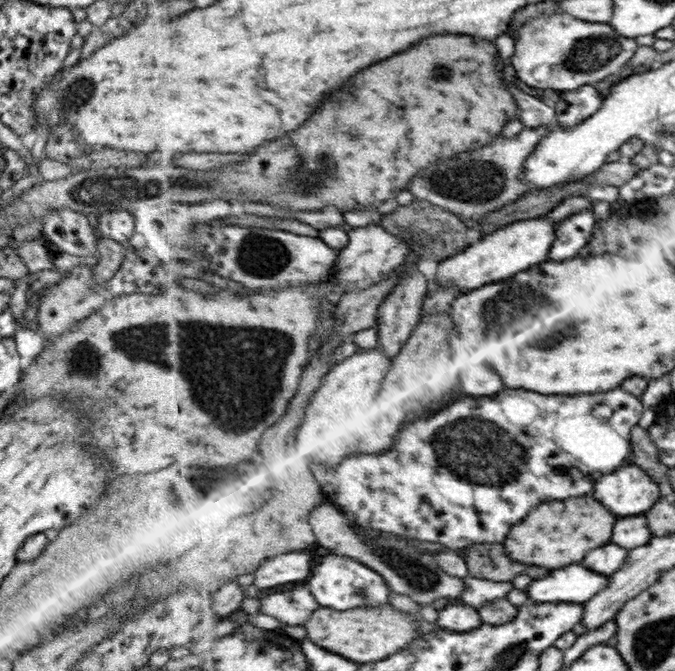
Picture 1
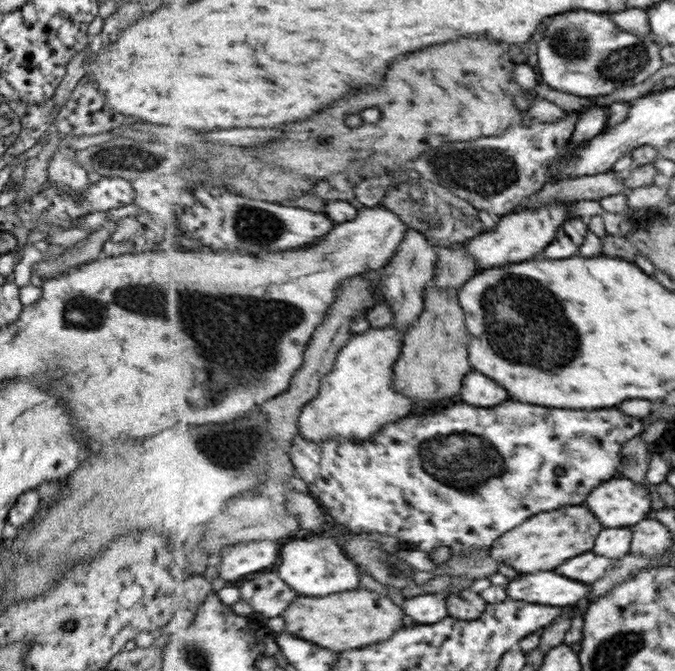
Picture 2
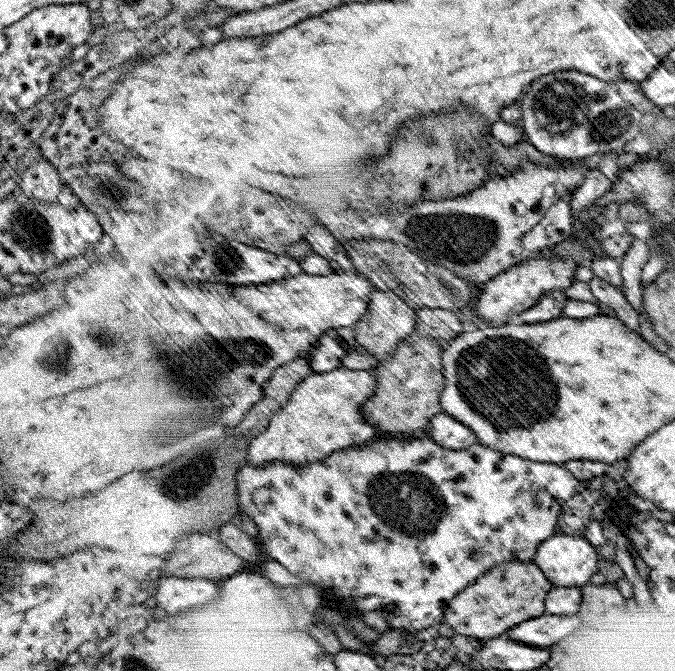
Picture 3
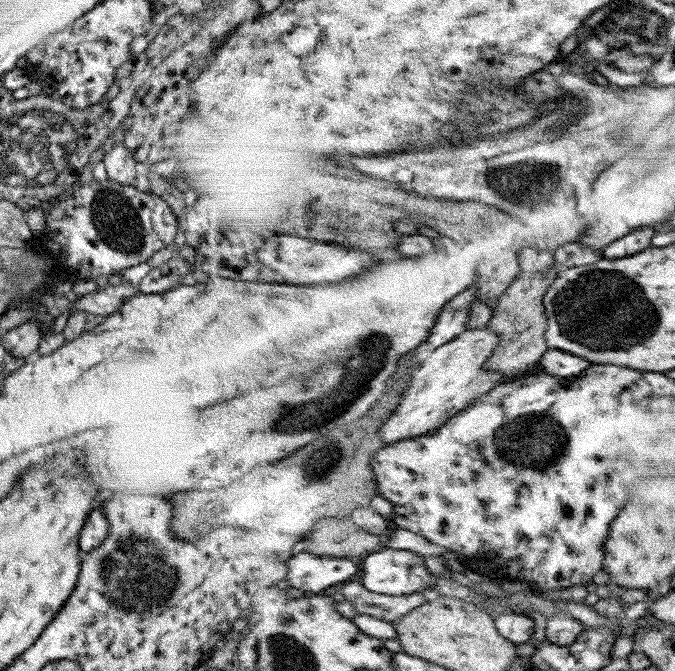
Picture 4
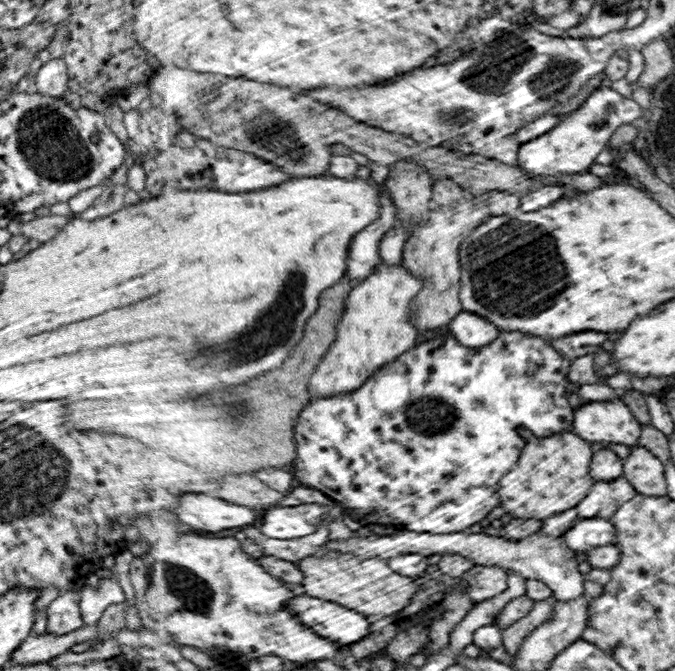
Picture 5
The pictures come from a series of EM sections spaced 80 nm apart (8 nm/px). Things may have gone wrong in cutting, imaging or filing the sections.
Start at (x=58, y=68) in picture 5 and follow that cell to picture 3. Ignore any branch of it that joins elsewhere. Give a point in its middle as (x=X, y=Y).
(x=38, y=181)

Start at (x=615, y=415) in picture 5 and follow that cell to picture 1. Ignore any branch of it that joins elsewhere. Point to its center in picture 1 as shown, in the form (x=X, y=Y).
(x=631, y=491)

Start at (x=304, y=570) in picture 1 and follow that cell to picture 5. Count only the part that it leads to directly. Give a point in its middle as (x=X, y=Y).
(x=207, y=514)

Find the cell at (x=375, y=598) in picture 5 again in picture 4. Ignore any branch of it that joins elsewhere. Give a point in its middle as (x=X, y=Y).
(x=454, y=634)

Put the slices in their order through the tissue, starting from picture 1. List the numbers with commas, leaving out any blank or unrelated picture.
1, 2, 3, 4, 5

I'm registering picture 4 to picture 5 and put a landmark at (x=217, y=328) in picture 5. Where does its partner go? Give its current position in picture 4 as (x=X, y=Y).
(x=302, y=394)

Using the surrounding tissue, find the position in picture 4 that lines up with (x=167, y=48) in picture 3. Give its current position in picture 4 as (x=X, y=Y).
(x=237, y=15)

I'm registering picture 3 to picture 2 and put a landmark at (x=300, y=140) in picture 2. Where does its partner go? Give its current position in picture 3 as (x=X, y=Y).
(x=289, y=186)

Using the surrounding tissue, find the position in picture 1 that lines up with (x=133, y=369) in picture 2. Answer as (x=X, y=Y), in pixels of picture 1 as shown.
(x=130, y=416)

